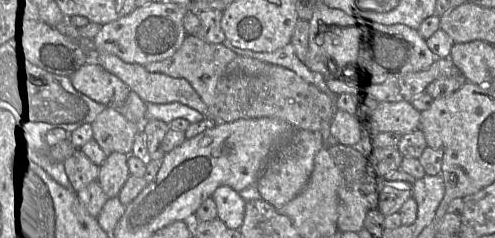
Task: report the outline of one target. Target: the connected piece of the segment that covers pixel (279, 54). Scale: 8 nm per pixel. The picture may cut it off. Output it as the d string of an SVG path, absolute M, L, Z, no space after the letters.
M225 41L223 45L229 50L239 54L293 71L304 81L316 86L321 92L327 95L333 95L326 87L323 77L318 73L312 72L297 58L293 46L290 43L274 52L253 52L250 50L243 50L232 46L228 41Z

